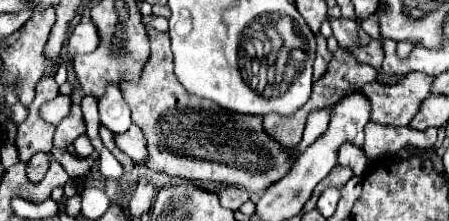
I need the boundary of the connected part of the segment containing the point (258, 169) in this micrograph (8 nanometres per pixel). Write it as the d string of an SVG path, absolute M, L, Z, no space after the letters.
M151 28L147 32L151 36L151 56L141 82L121 86L131 109L132 123L143 130L147 140L147 160L135 162L135 166L201 182L237 184L249 192L265 190L283 178L293 166L293 150L281 148L263 132L261 116L235 114L211 100L189 94L173 72L169 34Z

